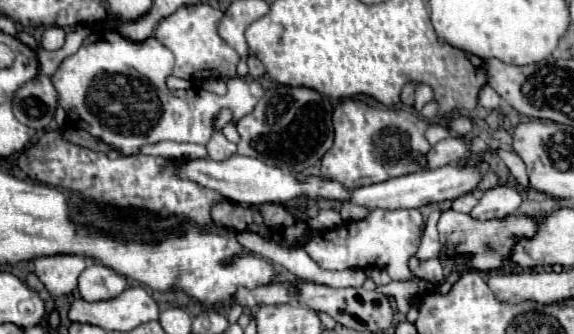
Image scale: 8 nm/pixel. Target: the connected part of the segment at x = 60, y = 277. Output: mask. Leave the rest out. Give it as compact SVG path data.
M40 256L34 260L34 274L52 296L70 294L84 268L86 260L82 256Z

